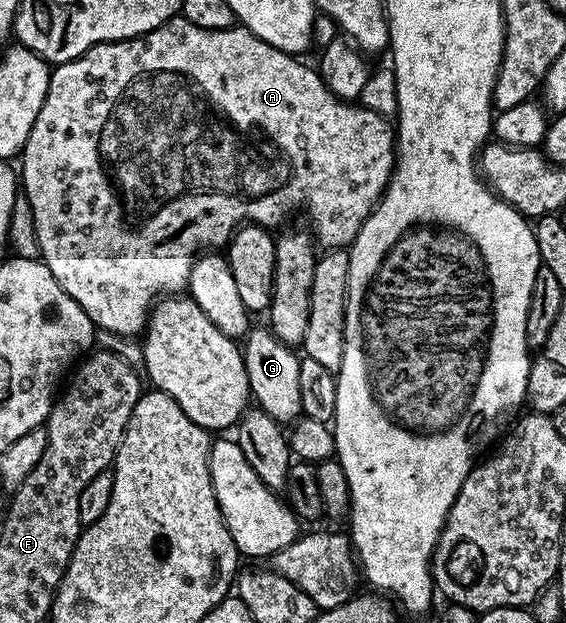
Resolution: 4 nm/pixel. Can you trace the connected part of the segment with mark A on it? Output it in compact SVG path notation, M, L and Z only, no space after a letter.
M175 18L168 21L167 24L160 25L156 30L152 30L147 36L137 36L131 40L117 40L117 42L92 46L84 55L59 64L51 71L44 106L40 106L40 114L36 114L36 122L28 134L25 148L20 153L20 161L22 160L20 188L25 195L26 201L32 206L32 218L36 226L36 238L38 239L38 250L42 263L48 266L48 270L52 270L52 278L56 278L56 282L60 282L60 286L66 293L82 307L84 314L88 314L88 318L93 322L95 329L102 331L103 328L104 331L111 332L114 336L120 336L119 338L137 337L145 329L146 321L150 318L150 310L155 301L167 294L185 293L190 282L190 268L194 265L199 253L203 250L225 249L230 243L230 237L238 231L243 221L257 224L267 230L274 230L277 224L283 223L282 225L285 225L287 223L287 221L285 222L286 215L293 208L300 207L306 200L306 208L310 211L310 220L314 223L314 228L312 227L313 235L319 245L321 245L320 243L323 244L321 246L323 249L342 250L354 241L360 226L364 226L364 222L370 217L370 213L374 211L374 205L382 199L382 193L386 191L386 187L390 184L390 174L394 171L394 161L396 159L396 132L387 117L362 107L361 103L339 99L313 67L310 69L308 65L301 64L298 60L301 59L297 55L280 51L276 46L264 42L259 36L249 32L247 28L235 26L224 30L204 30L192 22Z

